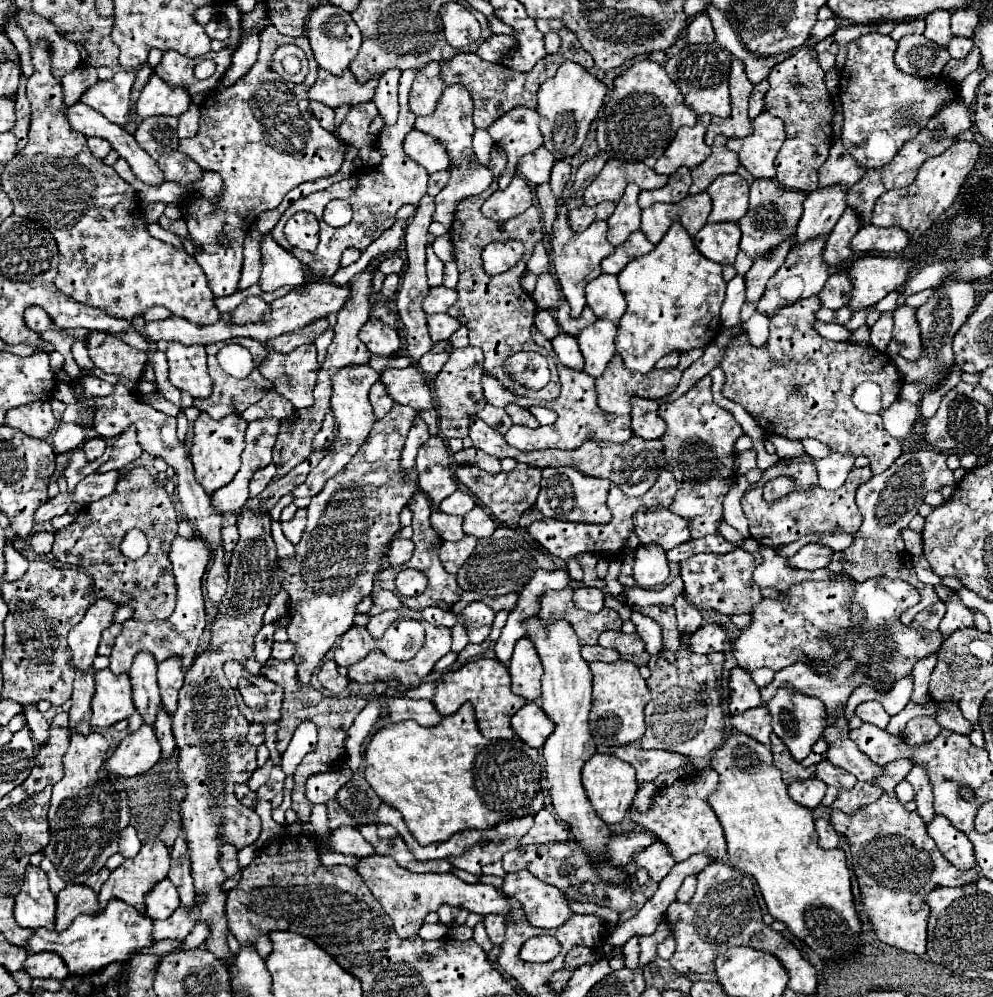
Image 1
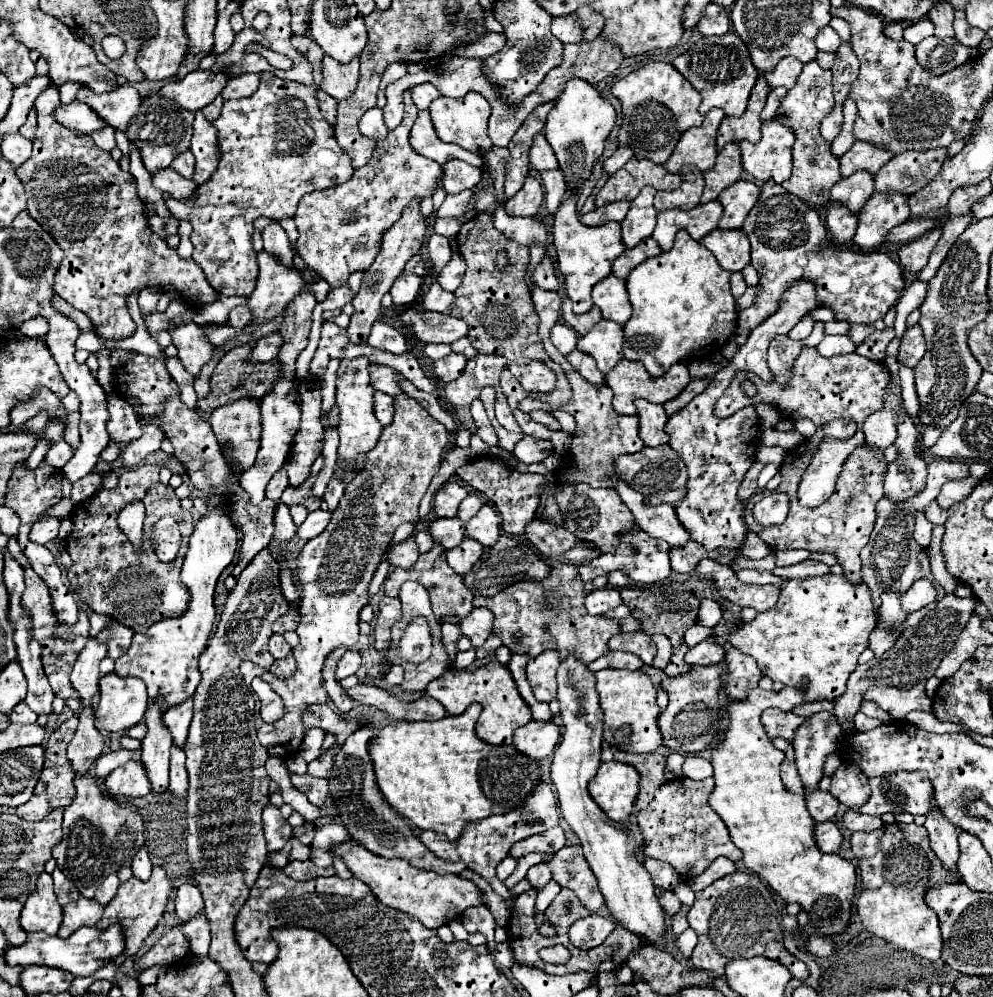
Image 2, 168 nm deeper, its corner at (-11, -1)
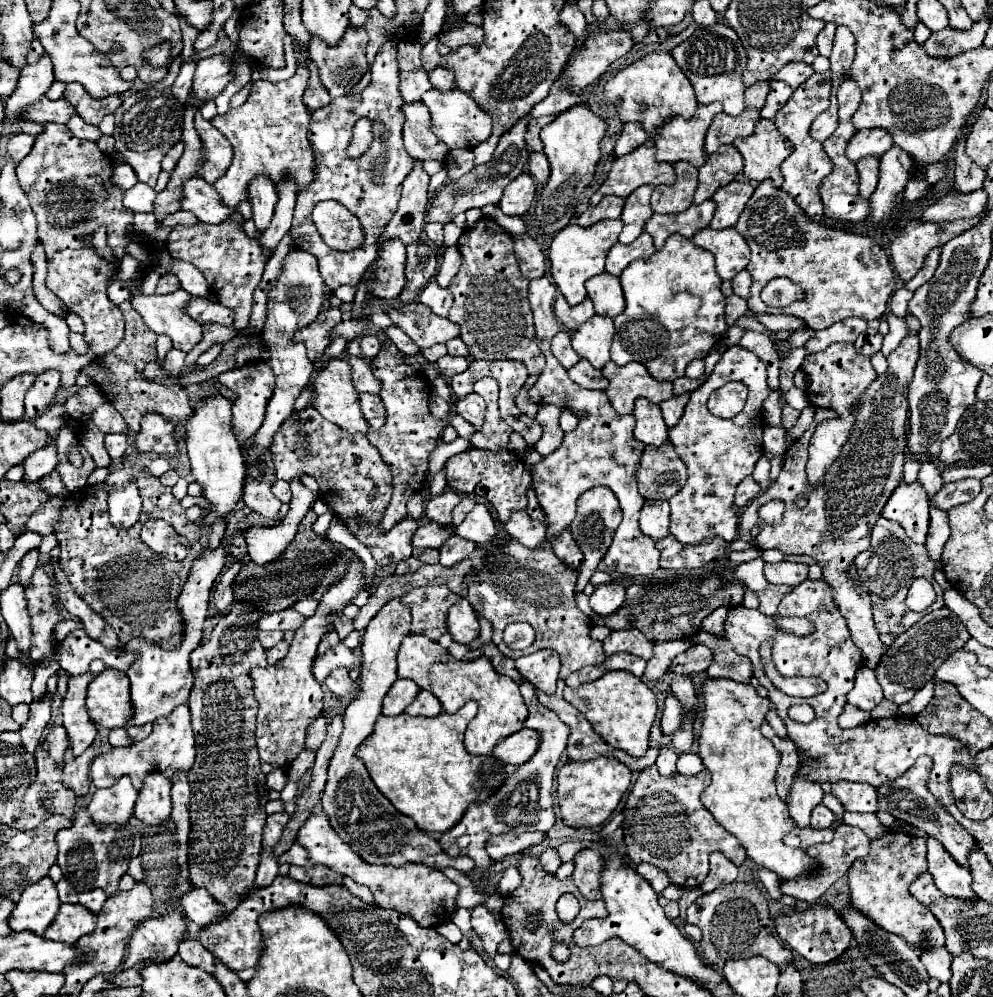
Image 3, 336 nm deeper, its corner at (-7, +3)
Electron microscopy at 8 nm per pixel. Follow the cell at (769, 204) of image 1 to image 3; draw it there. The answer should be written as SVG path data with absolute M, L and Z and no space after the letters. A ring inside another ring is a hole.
M764 181L756 187L736 229L752 251L746 271L752 275L748 309L754 315L786 313L804 319L812 329L826 329L852 315L872 321L886 313L888 301L896 289L896 275L884 249L864 235L812 221L802 209L798 209L794 197L776 189L772 181ZM776 277L786 277L804 287L804 297L784 309L764 305L760 289Z

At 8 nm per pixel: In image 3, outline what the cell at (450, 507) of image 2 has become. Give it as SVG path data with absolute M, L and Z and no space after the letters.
M446 487L446 491L442 491L440 495L432 497L426 503L426 517L440 525L452 525L452 509L458 505L460 499L462 499L460 493Z

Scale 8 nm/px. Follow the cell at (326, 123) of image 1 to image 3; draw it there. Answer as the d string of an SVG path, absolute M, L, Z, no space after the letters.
M308 59L308 69L310 69L310 81L308 81L308 87L304 91L304 103L310 111L316 111L316 109L326 107L332 99L330 99L328 91L324 89L322 81L318 79L318 69L316 69L314 61L310 61L310 59Z

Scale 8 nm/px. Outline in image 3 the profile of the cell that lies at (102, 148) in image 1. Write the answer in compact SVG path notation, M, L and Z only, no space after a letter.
M74 115L68 123L66 123L66 127L78 137L78 139L90 139L90 141L98 141L100 139L100 129L98 127L94 127L94 125L88 125L82 117L78 117L78 115Z

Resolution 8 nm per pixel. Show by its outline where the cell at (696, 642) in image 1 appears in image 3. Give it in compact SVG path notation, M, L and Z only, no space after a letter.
M692 645L690 649L686 649L682 655L678 655L672 661L670 669L676 671L676 673L694 675L694 673L700 673L700 671L706 671L710 663L712 663L712 651L704 645Z

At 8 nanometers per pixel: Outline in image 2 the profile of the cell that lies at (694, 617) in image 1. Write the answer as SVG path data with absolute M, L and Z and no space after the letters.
M696 623L696 625L692 625L692 629L688 629L688 633L686 633L686 645L688 645L688 647L694 647L694 645L698 645L700 641L708 639L710 635L712 635L712 629L702 627L700 623Z

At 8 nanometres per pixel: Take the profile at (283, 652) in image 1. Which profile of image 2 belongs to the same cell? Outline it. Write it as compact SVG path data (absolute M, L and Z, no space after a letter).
M274 633L274 635L270 637L270 653L272 653L272 657L274 657L274 659L282 659L284 655L292 653L292 647L284 641L284 637L282 637L282 635Z

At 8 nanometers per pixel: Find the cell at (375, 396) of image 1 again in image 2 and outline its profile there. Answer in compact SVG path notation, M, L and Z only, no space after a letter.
M374 393L374 415L382 425L390 425L394 417L394 399L386 393Z

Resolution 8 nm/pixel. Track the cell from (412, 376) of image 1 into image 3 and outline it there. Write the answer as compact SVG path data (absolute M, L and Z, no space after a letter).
M348 357L352 365L352 379L358 393L380 393L380 381L374 377L370 365L360 357Z

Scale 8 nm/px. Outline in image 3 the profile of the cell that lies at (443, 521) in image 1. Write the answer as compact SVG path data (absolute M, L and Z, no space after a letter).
M430 521L430 523L426 523L426 525L416 529L416 533L412 537L412 545L414 547L422 547L422 549L426 549L426 547L438 549L452 533L454 533L452 525L450 527L442 527L442 525L436 525L434 521Z

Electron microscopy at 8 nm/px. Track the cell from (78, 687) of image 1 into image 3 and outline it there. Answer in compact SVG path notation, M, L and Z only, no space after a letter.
M90 745L80 757L72 755L72 749L66 749L64 755L64 785L74 789L76 795L86 795L90 791L90 765L96 757L96 745Z

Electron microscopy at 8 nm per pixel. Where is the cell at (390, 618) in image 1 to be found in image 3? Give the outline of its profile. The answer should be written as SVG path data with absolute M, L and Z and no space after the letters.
M396 679L394 685L390 687L388 695L384 697L382 713L384 715L400 715L406 709L406 705L410 705L414 701L418 691L420 691L420 687L416 685L416 681L412 681L412 679Z

